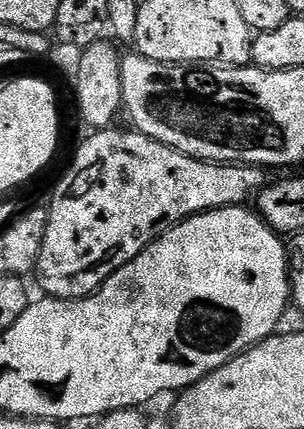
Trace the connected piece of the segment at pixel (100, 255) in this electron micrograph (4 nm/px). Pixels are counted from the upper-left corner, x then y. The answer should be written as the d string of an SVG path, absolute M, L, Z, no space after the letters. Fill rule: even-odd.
M113 126L103 130L96 130L91 133L92 137L81 146L76 152L76 157L72 160L72 165L64 172L64 177L56 184L56 189L52 192L52 201L46 204L48 221L46 222L46 234L42 238L42 250L38 254L35 275L40 275L40 284L44 287L43 295L54 300L81 300L92 293L98 291L122 266L126 266L142 250L146 250L152 245L162 233L168 232L175 224L181 224L184 220L189 220L192 216L200 216L203 212L210 212L213 208L235 208L244 206L255 197L256 193L264 189L266 183L265 169L260 166L245 166L243 164L217 164L210 160L199 160L193 156L182 154L154 138L144 136L135 130L119 132L119 127Z

